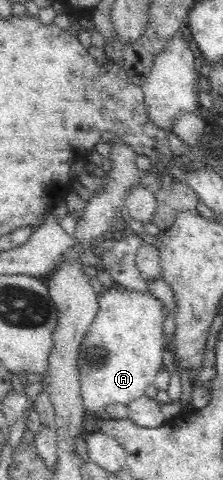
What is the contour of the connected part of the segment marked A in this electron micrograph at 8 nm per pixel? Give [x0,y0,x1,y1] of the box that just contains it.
[77,288,165,420]

